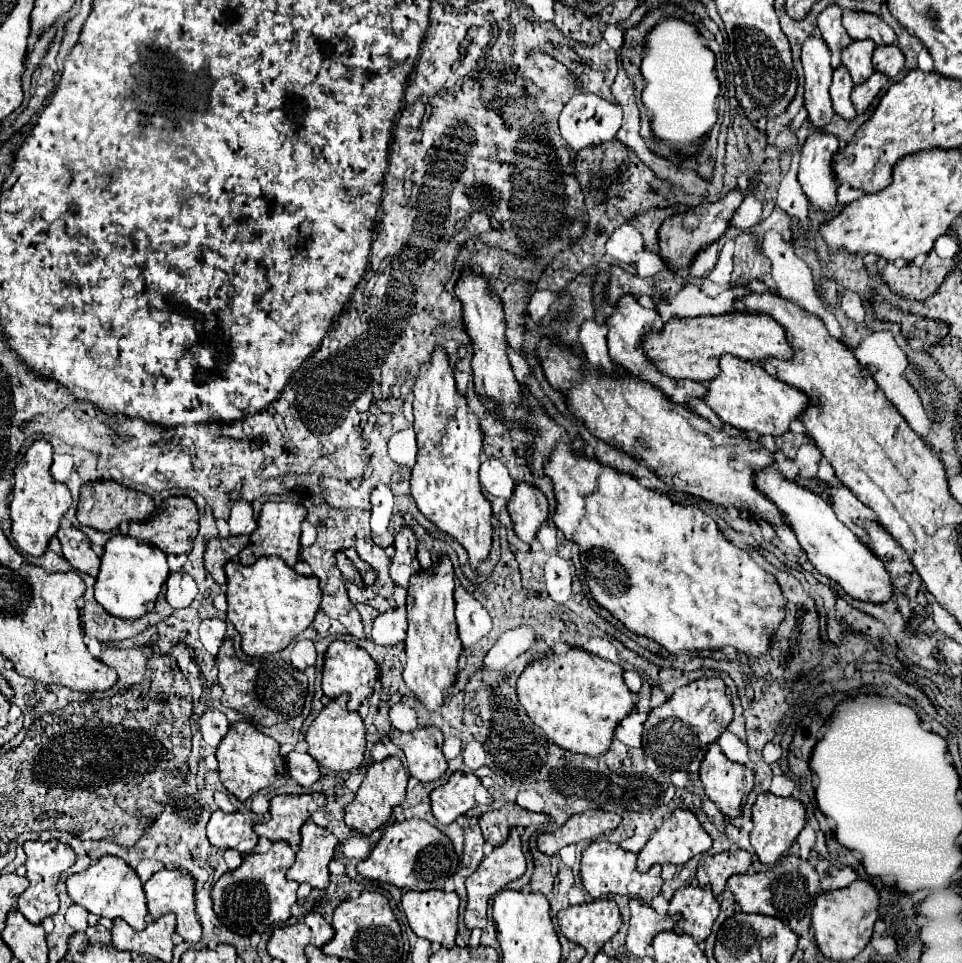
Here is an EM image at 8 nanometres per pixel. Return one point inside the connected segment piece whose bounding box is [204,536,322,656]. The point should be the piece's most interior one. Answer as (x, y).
(268, 603)

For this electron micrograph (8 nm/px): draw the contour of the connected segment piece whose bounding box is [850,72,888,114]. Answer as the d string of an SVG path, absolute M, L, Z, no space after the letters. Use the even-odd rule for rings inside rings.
M872 74L864 84L858 84L854 90L852 90L852 104L856 108L858 114L864 114L872 104L874 100L878 98L878 94L884 90L884 86L888 84L888 78L884 74Z

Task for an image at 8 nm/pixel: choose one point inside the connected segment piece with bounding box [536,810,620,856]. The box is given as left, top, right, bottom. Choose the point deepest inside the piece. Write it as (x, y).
(592, 824)

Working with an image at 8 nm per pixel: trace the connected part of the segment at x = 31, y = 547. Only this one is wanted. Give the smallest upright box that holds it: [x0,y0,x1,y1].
[10,438,72,556]

